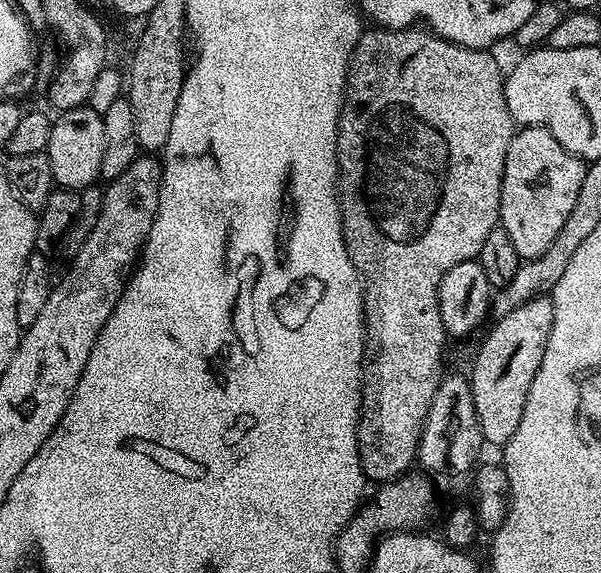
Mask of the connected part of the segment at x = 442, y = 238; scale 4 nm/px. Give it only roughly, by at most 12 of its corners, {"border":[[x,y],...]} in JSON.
{"border":[[367,28],[337,160],[359,459],[412,469],[441,276],[499,226],[490,49]]}

